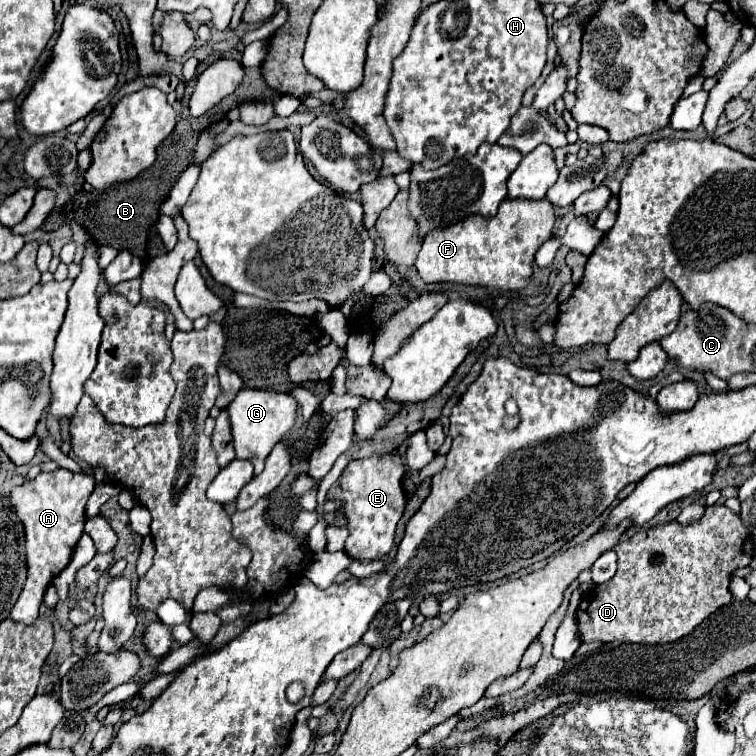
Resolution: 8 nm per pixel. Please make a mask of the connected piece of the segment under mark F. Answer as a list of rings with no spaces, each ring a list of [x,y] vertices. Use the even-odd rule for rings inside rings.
[[[505,198],[499,206],[499,212],[493,218],[471,214],[469,218],[453,226],[431,230],[415,260],[415,268],[427,284],[457,282],[521,290],[531,280],[535,252],[543,242],[551,238],[553,226],[555,212],[553,204],[547,198]]]

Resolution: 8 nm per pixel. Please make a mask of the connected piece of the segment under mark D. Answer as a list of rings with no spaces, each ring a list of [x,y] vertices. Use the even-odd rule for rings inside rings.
[[[713,504],[707,506],[705,514],[701,520],[693,522],[691,526],[681,526],[679,522],[671,520],[667,524],[653,526],[649,530],[639,530],[631,538],[619,542],[615,548],[619,566],[615,576],[605,582],[593,586],[581,600],[579,606],[579,628],[581,628],[581,638],[583,642],[631,642],[631,644],[663,644],[663,642],[675,642],[703,618],[713,614],[719,606],[725,606],[731,602],[731,592],[729,592],[729,580],[731,572],[743,566],[749,566],[753,558],[753,538],[745,530],[741,518],[733,514],[729,508]],[[651,556],[661,556],[657,564],[651,562]]]

